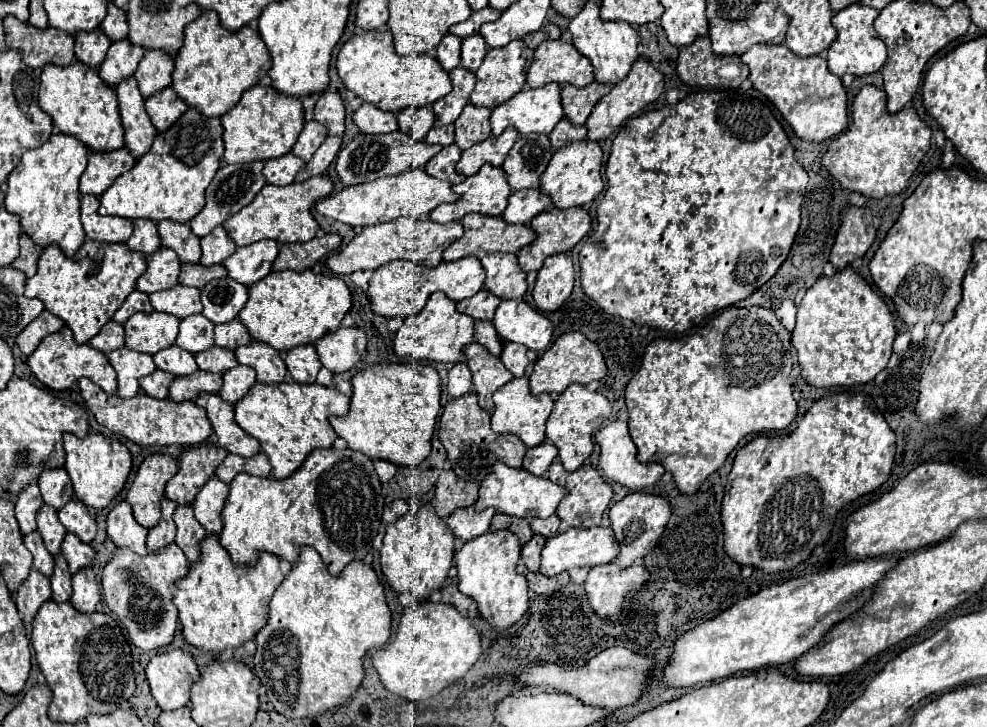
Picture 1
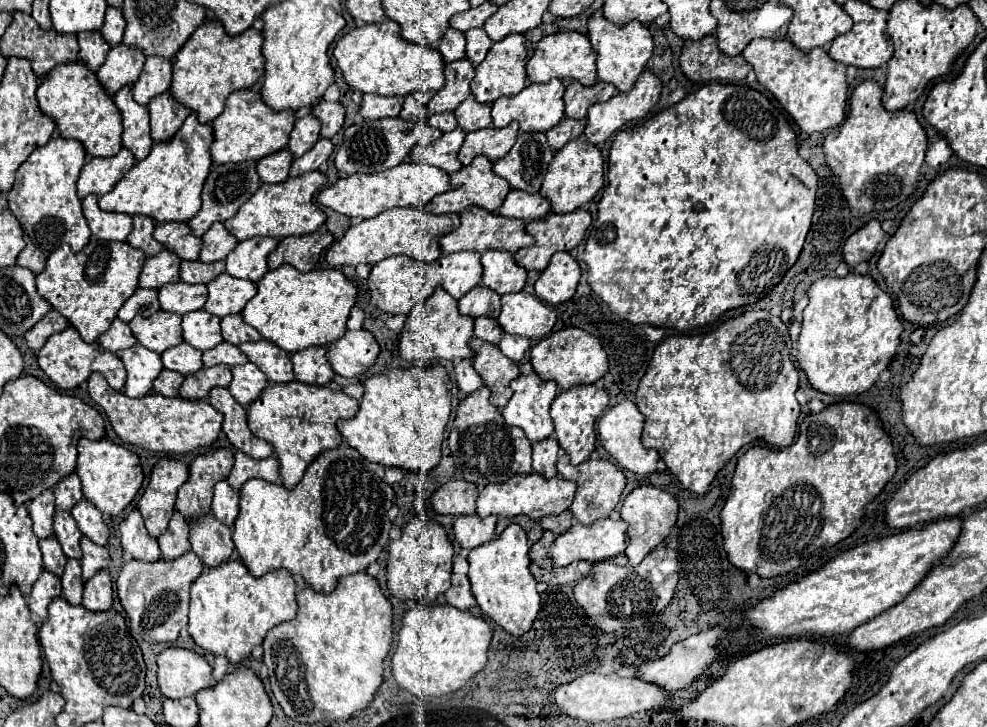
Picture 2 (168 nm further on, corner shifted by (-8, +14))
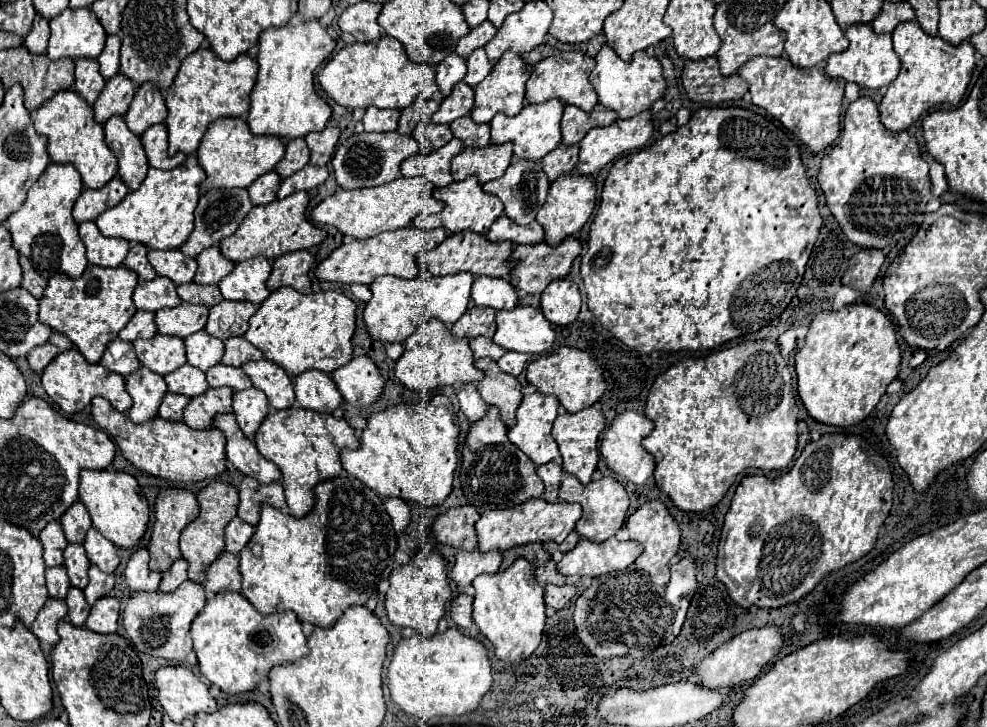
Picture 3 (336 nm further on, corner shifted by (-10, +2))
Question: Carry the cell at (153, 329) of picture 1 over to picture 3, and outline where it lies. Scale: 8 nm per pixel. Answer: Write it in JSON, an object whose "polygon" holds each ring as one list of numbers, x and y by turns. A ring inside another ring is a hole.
{"polygon":[[157,332,149,340,135,340,133,346,141,364,161,376,177,370,187,362,185,344,183,340,177,340,177,336,163,336]]}

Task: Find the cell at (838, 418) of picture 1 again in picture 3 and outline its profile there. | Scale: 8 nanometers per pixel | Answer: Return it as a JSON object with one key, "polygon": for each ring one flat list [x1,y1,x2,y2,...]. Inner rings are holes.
{"polygon":[[823,434,803,448,787,474,777,478,749,474,739,482,719,540,717,578,743,608,779,608,797,602,831,570,859,560,875,546,879,526,891,510,891,494,893,478,885,456,869,452,869,444,859,436]]}

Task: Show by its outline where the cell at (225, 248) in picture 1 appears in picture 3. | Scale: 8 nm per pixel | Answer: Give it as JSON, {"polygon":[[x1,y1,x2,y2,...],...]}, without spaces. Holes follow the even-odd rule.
{"polygon":[[207,248,197,256,197,274,195,282,197,284,217,284,221,278,225,278,233,270,233,262,221,254,219,248]]}

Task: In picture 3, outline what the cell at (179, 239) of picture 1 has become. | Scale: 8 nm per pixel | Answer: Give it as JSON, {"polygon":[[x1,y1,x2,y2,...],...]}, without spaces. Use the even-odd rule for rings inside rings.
{"polygon":[[179,248,173,250,149,250,147,254,149,264,155,268,159,276,171,278,175,284,185,284,191,282,195,272,197,272,197,262,195,258,185,256]]}

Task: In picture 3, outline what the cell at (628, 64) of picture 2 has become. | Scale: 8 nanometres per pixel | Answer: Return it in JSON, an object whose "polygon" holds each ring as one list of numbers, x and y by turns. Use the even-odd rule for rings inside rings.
{"polygon":[[603,44,599,54,595,56,595,68,589,76,589,82,593,84,593,88,599,96,599,104,615,110,619,114,619,118,637,116,639,112,651,108,653,102,665,94,663,70,661,70,661,64,657,62,657,58,653,58,645,50,641,50,641,52,633,54,631,62,623,62,609,48,609,44]]}

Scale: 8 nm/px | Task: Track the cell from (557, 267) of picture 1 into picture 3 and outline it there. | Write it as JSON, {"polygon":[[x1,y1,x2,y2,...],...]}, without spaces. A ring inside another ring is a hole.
{"polygon":[[569,278,553,280,541,294,541,312,551,324,571,324,581,308,581,292]]}

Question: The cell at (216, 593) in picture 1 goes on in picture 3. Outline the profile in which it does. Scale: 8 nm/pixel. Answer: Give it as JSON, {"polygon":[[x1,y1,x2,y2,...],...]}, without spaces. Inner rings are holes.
{"polygon":[[221,592,207,598,203,610,191,624,201,674,221,690,237,694,253,690,267,678,273,666,303,658,309,652,307,638,301,630,301,622,291,614,293,612,271,612,271,616,263,616,241,592]]}

